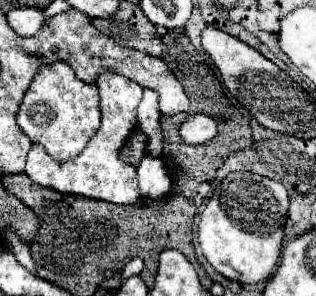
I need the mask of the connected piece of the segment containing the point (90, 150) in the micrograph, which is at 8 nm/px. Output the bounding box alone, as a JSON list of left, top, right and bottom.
[26,70,142,204]

